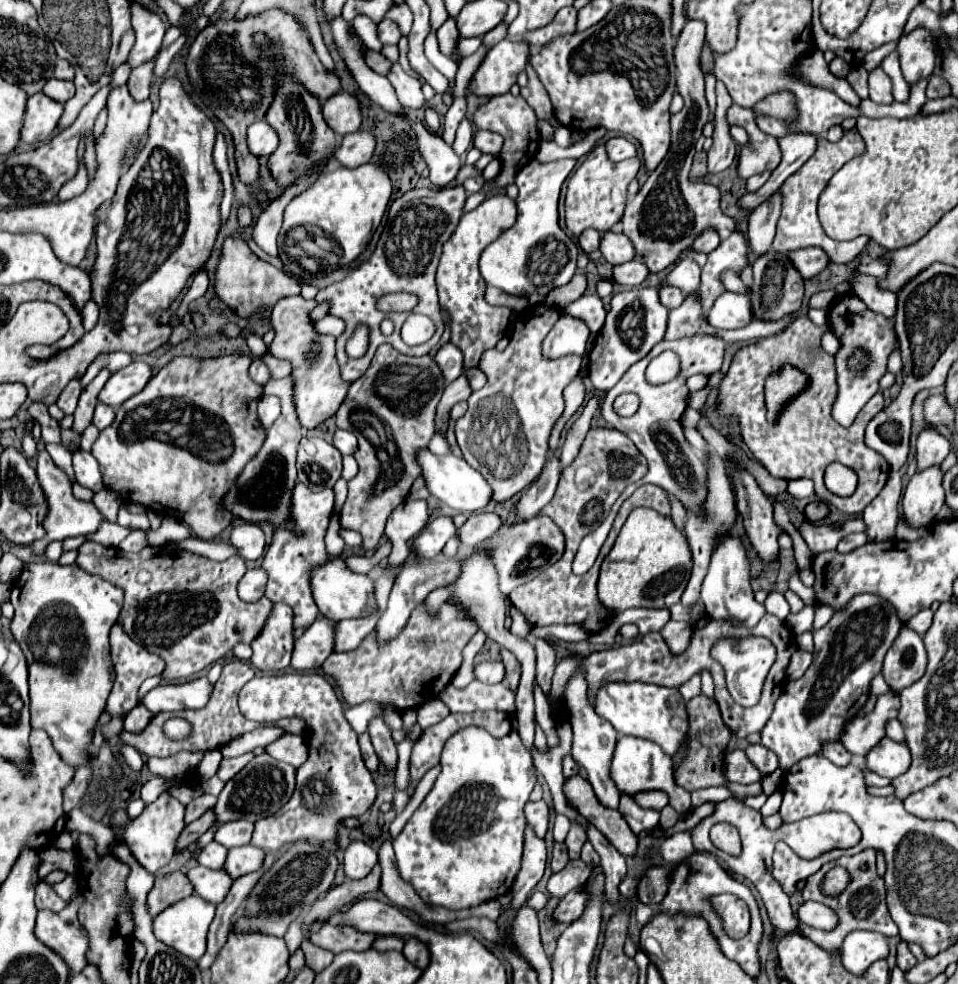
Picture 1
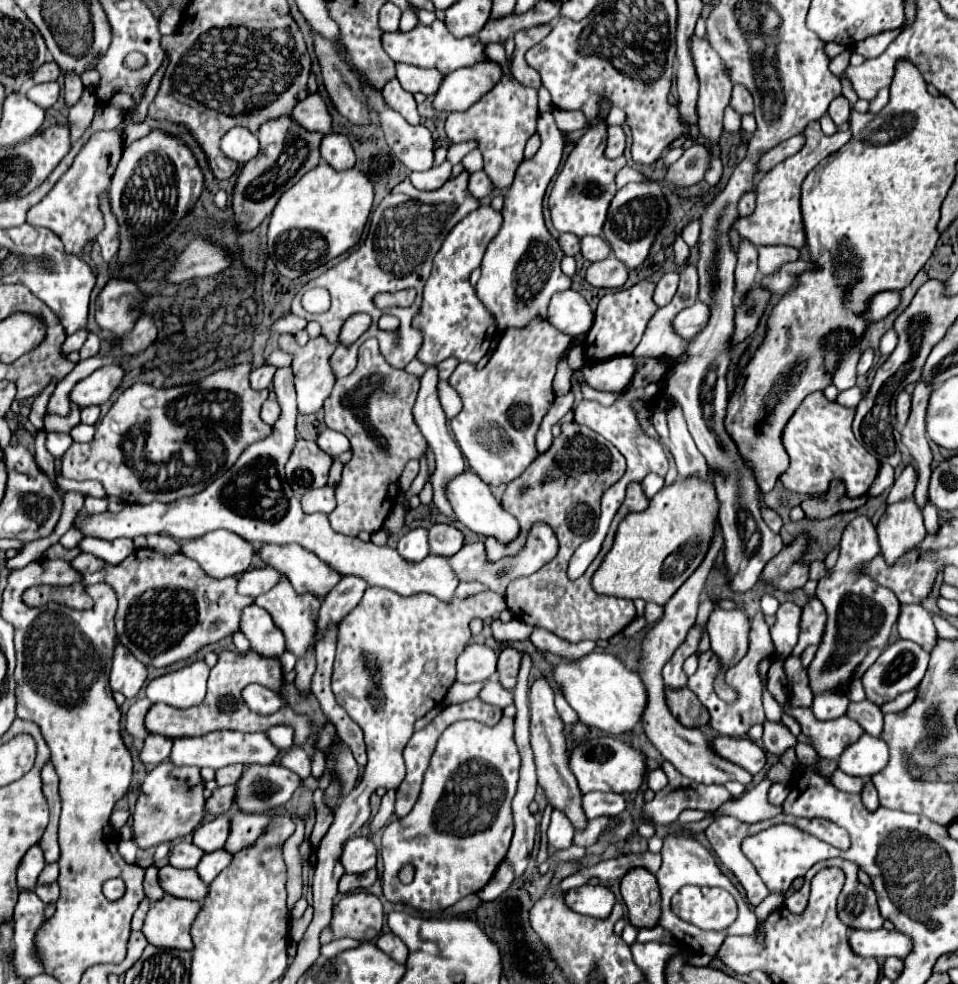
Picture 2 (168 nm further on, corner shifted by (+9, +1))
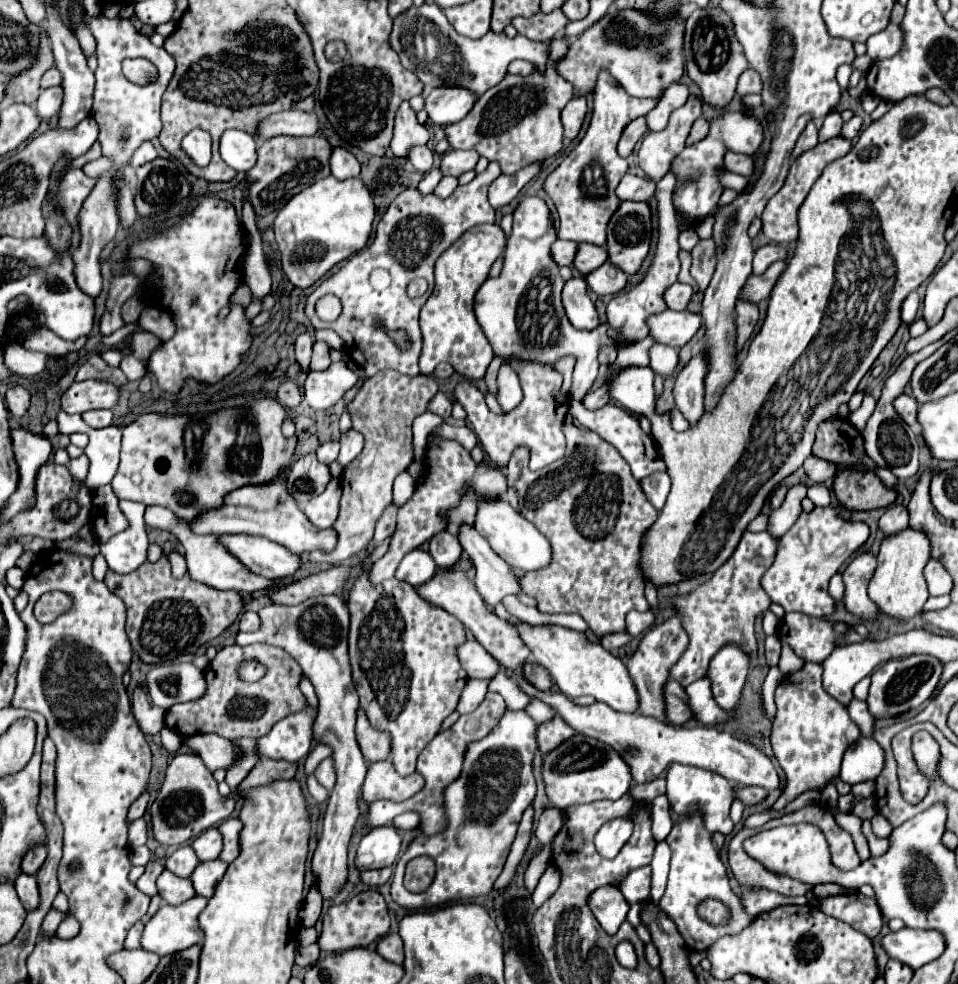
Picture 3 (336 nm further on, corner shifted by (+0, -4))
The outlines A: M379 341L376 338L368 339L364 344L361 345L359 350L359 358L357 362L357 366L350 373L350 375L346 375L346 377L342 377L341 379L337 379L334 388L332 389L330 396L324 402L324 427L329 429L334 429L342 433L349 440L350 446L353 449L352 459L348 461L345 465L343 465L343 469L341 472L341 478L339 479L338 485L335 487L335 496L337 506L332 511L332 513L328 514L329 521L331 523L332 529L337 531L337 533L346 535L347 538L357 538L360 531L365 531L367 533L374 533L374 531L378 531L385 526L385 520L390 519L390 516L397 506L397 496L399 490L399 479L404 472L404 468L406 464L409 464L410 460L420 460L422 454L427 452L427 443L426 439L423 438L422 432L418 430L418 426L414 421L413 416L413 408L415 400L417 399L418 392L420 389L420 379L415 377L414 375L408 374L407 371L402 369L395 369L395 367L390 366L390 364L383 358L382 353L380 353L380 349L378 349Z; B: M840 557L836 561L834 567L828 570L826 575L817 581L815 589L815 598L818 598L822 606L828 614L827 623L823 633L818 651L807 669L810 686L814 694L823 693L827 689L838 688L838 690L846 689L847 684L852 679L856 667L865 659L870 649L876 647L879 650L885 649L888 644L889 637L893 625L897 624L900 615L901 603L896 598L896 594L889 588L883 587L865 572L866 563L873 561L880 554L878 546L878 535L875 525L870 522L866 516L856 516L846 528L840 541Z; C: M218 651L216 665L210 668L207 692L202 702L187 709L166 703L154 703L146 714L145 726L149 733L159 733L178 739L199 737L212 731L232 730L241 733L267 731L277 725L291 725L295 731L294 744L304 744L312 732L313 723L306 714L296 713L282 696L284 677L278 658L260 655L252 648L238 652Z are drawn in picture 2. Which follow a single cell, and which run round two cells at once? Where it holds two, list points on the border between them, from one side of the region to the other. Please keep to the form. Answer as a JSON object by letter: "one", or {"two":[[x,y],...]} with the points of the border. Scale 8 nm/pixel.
{"A":"one","B":"one","C":{"two":[[281,696],[262,683],[250,683],[241,693],[247,706],[267,714],[286,704]]}}

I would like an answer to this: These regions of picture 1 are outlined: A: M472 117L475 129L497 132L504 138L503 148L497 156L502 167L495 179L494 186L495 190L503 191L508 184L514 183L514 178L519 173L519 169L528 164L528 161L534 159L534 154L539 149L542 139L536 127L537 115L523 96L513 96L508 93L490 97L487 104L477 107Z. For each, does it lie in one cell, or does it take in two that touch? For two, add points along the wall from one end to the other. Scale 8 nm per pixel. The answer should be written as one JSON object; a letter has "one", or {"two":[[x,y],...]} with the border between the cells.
{"A":"one"}

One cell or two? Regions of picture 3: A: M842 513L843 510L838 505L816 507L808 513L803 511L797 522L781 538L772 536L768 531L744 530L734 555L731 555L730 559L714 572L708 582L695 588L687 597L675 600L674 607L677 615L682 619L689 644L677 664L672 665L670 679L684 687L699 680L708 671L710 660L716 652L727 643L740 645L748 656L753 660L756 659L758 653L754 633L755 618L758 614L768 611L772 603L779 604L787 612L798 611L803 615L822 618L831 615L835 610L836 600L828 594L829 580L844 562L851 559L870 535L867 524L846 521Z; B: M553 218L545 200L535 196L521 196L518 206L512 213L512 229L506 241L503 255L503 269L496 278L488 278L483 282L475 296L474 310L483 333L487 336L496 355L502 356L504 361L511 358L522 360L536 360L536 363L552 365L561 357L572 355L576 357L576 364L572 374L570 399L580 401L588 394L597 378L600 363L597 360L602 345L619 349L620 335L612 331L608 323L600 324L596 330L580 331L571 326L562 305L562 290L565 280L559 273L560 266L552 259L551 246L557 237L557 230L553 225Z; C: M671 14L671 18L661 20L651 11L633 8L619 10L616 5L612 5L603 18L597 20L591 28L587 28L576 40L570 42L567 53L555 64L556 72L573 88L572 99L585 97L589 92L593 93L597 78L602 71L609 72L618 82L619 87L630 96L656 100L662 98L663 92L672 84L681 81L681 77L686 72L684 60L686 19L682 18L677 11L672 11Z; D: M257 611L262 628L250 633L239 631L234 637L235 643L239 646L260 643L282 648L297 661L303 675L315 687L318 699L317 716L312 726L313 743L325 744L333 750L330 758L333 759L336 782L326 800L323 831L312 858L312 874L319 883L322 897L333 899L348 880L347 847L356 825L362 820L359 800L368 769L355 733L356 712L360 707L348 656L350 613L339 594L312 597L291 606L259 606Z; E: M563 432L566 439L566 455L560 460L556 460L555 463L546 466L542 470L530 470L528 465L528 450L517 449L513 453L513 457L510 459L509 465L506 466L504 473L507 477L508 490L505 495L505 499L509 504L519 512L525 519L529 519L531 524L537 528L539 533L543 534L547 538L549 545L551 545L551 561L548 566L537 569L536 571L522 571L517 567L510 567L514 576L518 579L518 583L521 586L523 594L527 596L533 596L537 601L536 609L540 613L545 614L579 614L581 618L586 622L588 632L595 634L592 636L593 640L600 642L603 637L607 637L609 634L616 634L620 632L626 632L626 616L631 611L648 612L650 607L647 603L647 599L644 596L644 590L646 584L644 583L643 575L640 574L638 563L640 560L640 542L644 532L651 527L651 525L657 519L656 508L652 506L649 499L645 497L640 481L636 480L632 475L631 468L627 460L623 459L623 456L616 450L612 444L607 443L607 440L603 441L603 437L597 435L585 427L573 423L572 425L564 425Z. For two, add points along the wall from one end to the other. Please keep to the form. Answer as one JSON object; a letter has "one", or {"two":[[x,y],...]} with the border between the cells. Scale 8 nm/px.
{"A":{"two":[[780,538],[775,549],[774,560],[759,580],[764,592],[772,602]]},"B":"one","C":"one","D":"one","E":"one"}

